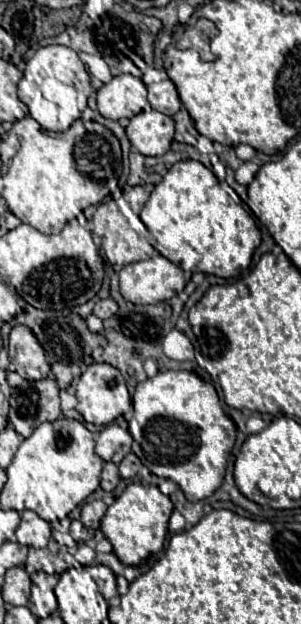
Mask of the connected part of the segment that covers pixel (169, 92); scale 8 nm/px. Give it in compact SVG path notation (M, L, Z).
M168 78L148 86L148 102L154 110L166 116L174 116L180 110L180 98L178 98L176 86Z

